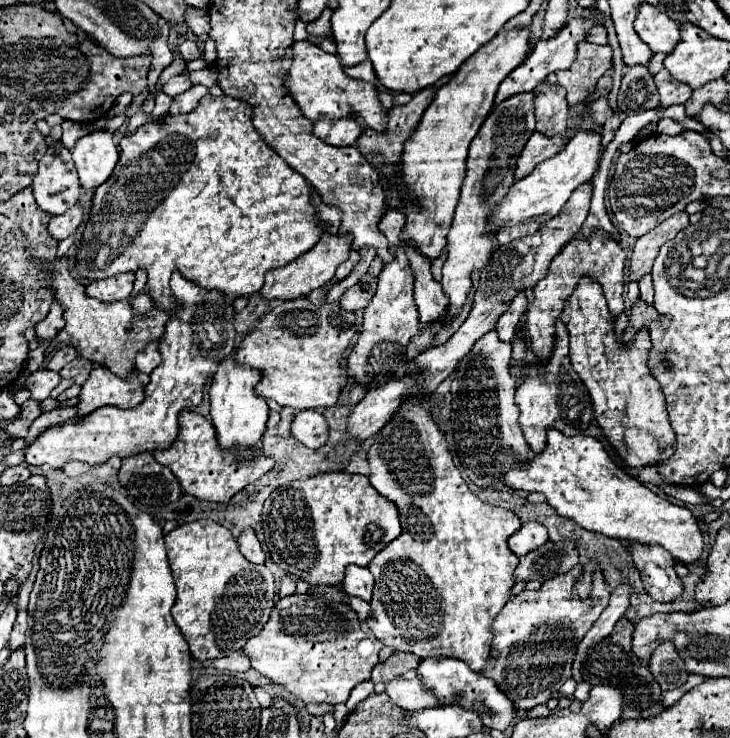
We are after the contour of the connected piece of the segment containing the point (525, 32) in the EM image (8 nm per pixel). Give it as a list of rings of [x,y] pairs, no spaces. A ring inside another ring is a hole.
[[[515,29],[515,31],[499,31],[499,35],[495,35],[487,45],[483,45],[481,49],[477,49],[461,67],[459,71],[453,75],[453,79],[449,83],[445,83],[433,103],[427,107],[427,111],[423,113],[423,119],[419,121],[419,127],[413,131],[411,139],[407,139],[405,149],[403,149],[403,159],[401,159],[401,177],[403,183],[407,183],[409,195],[417,201],[415,205],[403,203],[403,211],[407,217],[407,225],[403,229],[403,241],[413,241],[415,247],[427,255],[429,259],[439,257],[441,249],[445,247],[447,241],[447,233],[451,227],[451,219],[453,219],[453,211],[459,199],[459,187],[463,183],[463,175],[465,175],[465,159],[467,159],[467,149],[471,139],[477,135],[483,119],[487,117],[487,113],[493,107],[495,95],[497,95],[497,87],[501,85],[501,81],[507,77],[507,73],[513,71],[515,65],[519,65],[523,61],[523,57],[529,55],[529,29]]]

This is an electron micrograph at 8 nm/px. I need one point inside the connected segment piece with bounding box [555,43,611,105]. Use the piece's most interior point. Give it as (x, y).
(592, 61)

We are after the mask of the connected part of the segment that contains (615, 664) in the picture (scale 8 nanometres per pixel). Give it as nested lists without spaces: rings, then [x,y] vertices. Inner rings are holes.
[[[619,619],[615,625],[613,633],[599,643],[599,647],[591,647],[587,651],[587,657],[583,661],[583,679],[591,685],[613,685],[623,693],[625,709],[621,719],[643,719],[643,717],[655,717],[663,713],[665,705],[661,703],[661,687],[655,681],[655,677],[649,671],[649,665],[643,663],[641,659],[635,659],[635,653],[631,651],[631,641],[633,641],[633,629],[629,619]]]

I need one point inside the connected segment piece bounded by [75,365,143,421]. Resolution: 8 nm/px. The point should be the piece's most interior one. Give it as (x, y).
(102, 388)

